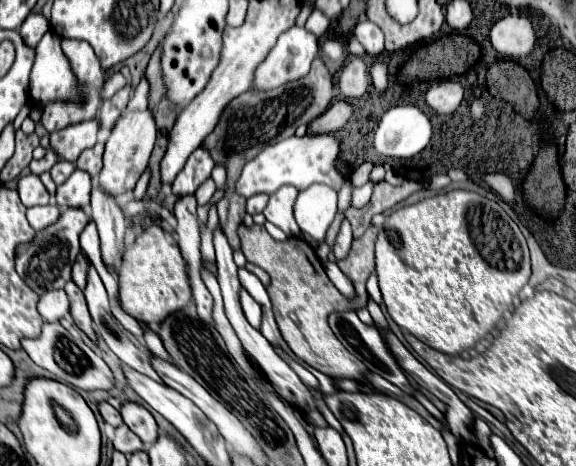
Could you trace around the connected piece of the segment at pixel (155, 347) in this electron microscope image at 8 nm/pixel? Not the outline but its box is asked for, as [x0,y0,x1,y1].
[138,321,176,364]

